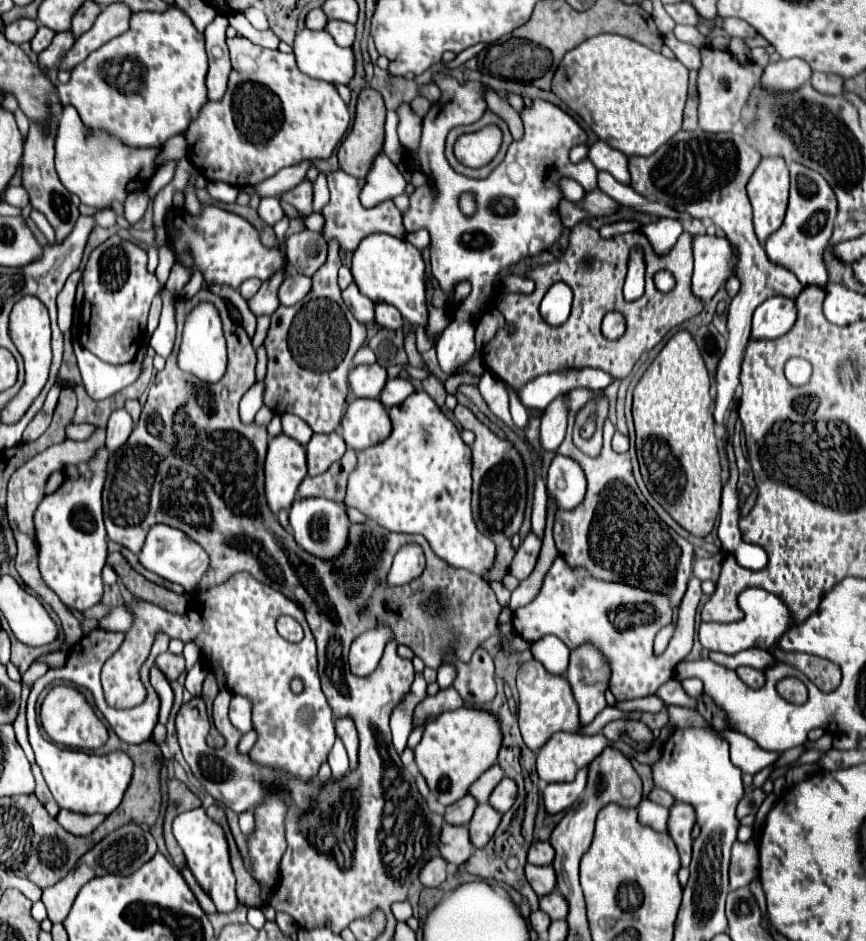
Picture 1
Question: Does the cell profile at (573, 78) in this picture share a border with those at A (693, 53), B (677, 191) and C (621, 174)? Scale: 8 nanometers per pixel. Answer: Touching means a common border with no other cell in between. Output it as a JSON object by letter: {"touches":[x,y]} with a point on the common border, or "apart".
{"A":{"touches":[681,63]},"B":{"touches":[657,148]},"C":{"touches":[615,148]}}

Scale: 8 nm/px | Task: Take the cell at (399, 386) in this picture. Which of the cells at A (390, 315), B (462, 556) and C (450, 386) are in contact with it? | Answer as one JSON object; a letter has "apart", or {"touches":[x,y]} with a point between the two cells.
{"A":"apart","B":{"touches":[403,400]},"C":"apart"}

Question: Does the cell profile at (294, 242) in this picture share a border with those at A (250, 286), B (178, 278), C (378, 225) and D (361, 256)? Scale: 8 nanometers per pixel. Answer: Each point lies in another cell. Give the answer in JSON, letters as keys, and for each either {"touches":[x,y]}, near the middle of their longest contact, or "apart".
{"A":"apart","B":{"touches":[285,258]},"C":{"touches":[323,238]},"D":"apart"}

